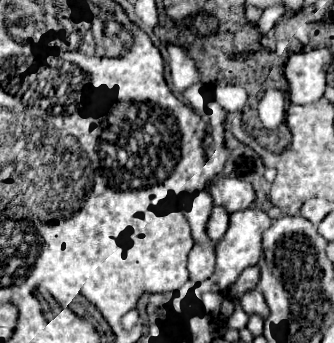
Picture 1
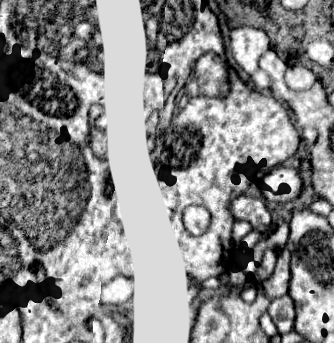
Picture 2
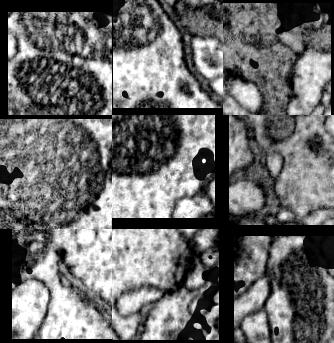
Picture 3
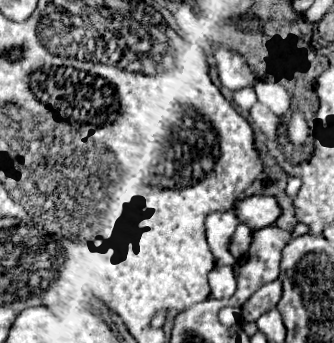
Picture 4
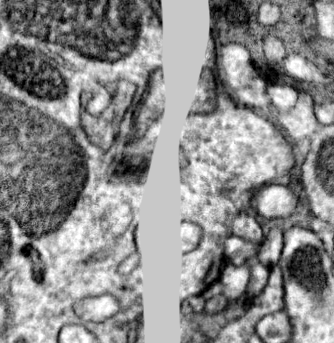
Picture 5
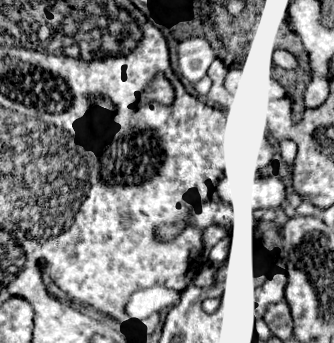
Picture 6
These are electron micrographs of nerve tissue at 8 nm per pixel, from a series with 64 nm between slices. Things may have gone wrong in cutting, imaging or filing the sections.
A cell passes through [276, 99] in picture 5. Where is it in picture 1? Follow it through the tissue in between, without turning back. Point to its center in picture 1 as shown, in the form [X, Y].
[232, 99]

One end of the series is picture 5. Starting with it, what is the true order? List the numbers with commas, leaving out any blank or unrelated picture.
5, 2, 6, 3, 4, 1

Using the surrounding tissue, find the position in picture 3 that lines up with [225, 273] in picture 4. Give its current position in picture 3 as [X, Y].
[193, 263]

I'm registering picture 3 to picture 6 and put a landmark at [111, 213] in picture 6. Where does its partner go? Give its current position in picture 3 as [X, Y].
[114, 200]

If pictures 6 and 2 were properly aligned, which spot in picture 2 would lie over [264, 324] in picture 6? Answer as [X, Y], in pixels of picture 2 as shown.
[266, 314]

